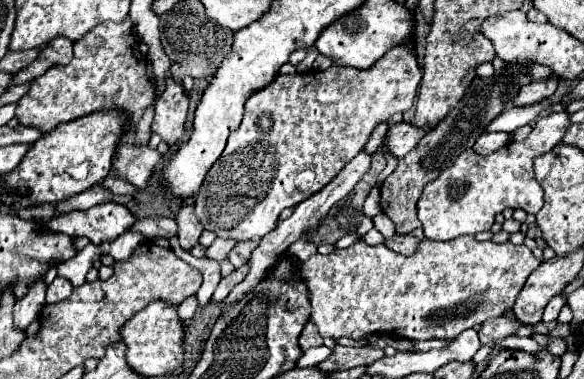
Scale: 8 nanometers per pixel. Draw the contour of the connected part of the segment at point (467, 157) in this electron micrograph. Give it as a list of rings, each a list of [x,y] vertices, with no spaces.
[[[554,112],[540,118],[530,136],[522,142],[512,140],[508,146],[502,146],[488,156],[480,156],[472,150],[462,152],[450,168],[424,186],[418,200],[418,220],[422,222],[424,236],[430,240],[452,240],[464,234],[490,230],[494,216],[506,208],[522,208],[528,214],[536,214],[542,208],[542,188],[534,178],[532,162],[536,156],[550,152],[562,142],[568,124],[566,112]]]

